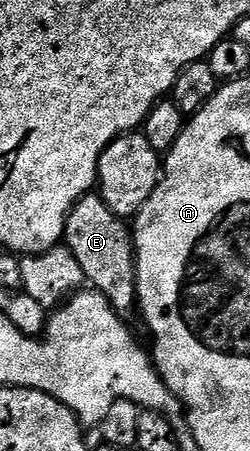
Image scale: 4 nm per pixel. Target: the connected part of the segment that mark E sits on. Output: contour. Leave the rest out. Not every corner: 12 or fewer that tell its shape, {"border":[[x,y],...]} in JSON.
{"border":[[101,196],[78,201],[64,244],[86,282],[128,315],[135,237]]}

